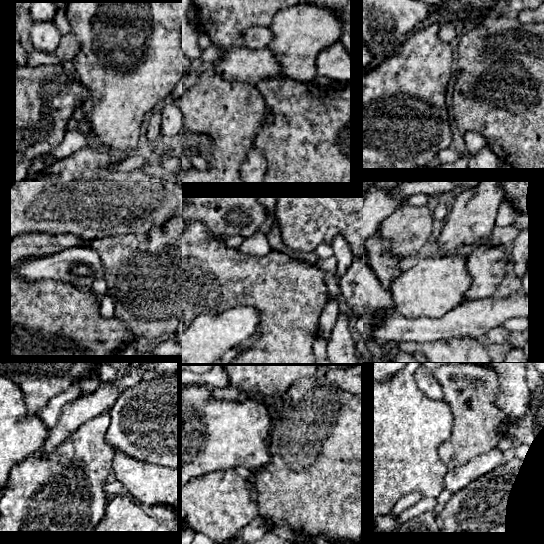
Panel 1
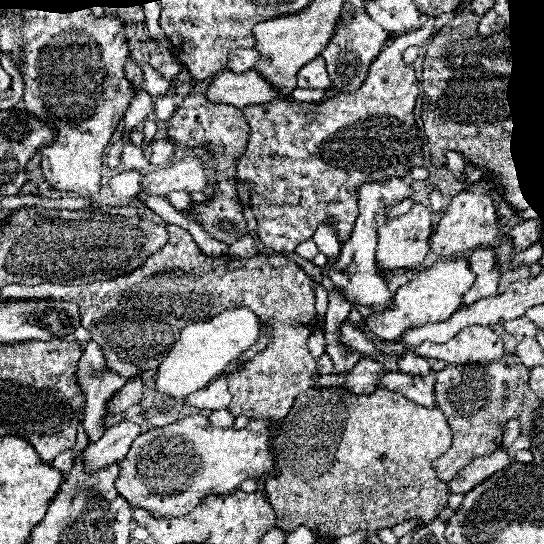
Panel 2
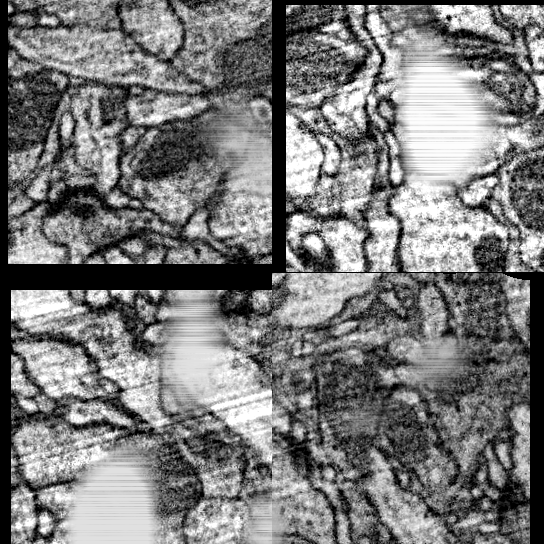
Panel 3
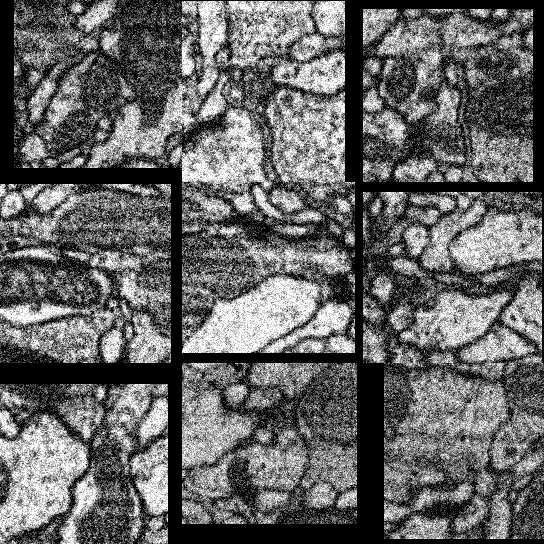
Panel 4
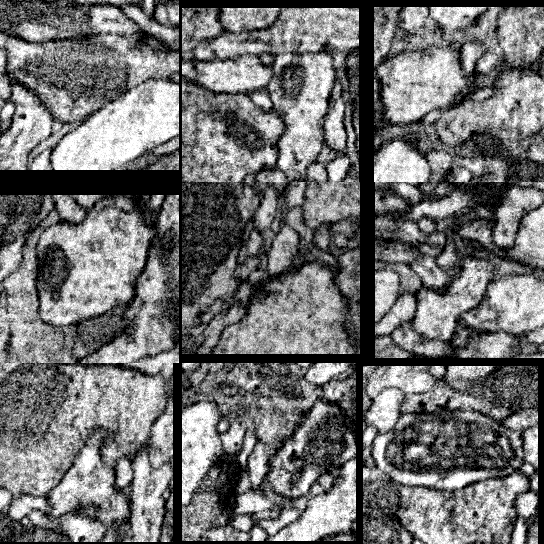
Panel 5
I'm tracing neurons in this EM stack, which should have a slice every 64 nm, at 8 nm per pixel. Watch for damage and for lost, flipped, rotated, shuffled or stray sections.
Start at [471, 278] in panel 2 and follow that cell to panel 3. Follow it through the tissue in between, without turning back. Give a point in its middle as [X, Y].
[63, 370]

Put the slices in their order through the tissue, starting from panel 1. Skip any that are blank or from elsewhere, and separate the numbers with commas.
1, 2, 4, 5, 3

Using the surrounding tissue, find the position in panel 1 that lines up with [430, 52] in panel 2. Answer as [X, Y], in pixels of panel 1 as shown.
[465, 37]

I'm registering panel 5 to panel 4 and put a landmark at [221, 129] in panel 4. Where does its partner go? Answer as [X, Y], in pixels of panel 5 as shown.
[296, 289]

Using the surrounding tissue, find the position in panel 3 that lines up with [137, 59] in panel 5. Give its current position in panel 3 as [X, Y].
[246, 329]

